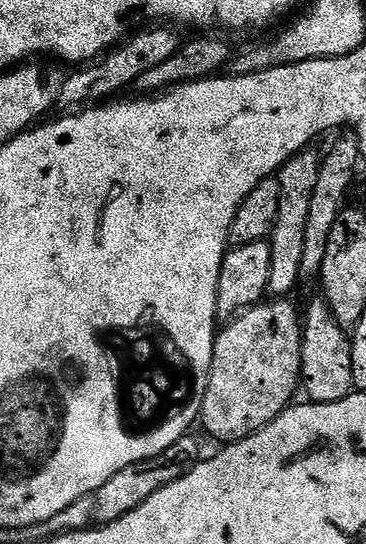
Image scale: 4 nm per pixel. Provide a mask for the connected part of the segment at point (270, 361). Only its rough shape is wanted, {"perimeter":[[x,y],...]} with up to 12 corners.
{"perimeter":[[264,300],[218,331],[201,426],[256,434],[300,389],[301,314]]}

